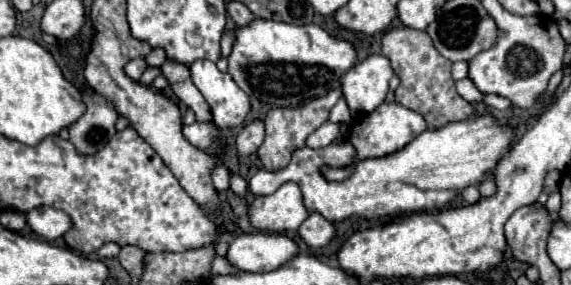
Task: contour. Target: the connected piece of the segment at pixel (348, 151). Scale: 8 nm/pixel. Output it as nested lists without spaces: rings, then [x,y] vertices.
[[[491,115],[449,123],[435,131],[423,131],[407,147],[393,155],[361,161],[357,165],[357,171],[347,181],[329,183],[321,177],[319,167],[343,167],[349,165],[355,155],[351,143],[347,143],[345,139],[337,139],[323,149],[297,149],[291,163],[281,171],[257,171],[249,181],[249,189],[255,195],[269,195],[277,191],[283,183],[295,181],[301,187],[305,207],[309,211],[321,213],[333,223],[343,221],[351,215],[371,219],[401,211],[431,211],[447,205],[463,187],[477,185],[487,171],[493,171],[497,161],[507,151],[513,133],[513,127],[497,123]]]

